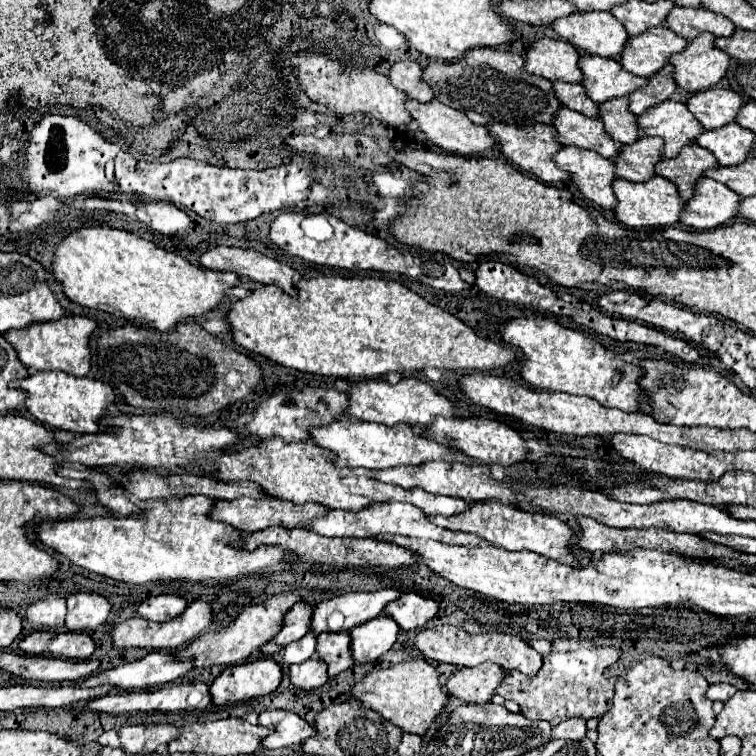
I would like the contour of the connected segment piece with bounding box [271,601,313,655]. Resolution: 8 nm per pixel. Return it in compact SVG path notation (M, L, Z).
M299 601L287 615L285 615L285 625L279 631L279 635L275 635L271 639L271 655L279 653L283 647L287 647L289 643L301 639L305 633L309 633L309 623L311 623L311 615L313 615L313 607L305 601Z

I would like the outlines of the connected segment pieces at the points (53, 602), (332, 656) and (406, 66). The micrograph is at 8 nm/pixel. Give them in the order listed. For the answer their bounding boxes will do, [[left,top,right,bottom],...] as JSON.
[[27,597,65,629],[317,631,353,677],[389,61,433,103]]

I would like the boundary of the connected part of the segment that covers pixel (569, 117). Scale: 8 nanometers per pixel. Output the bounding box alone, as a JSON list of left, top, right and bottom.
[553,107,621,159]

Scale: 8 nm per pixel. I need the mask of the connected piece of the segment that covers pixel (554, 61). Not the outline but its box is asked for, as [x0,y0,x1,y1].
[525,39,581,83]

